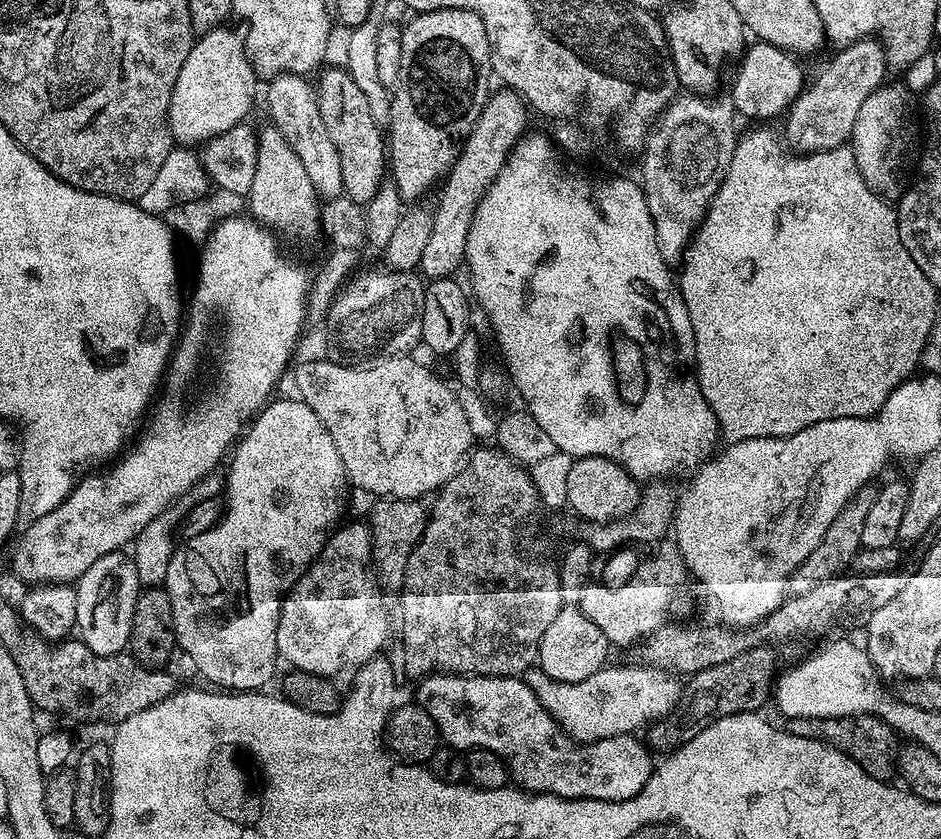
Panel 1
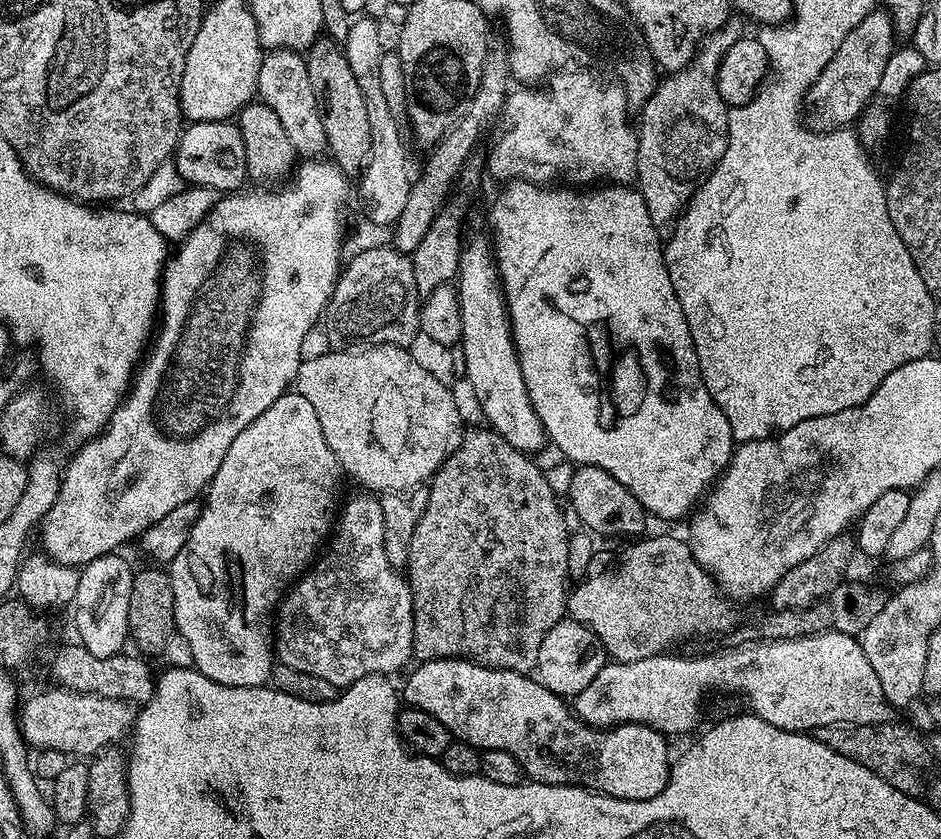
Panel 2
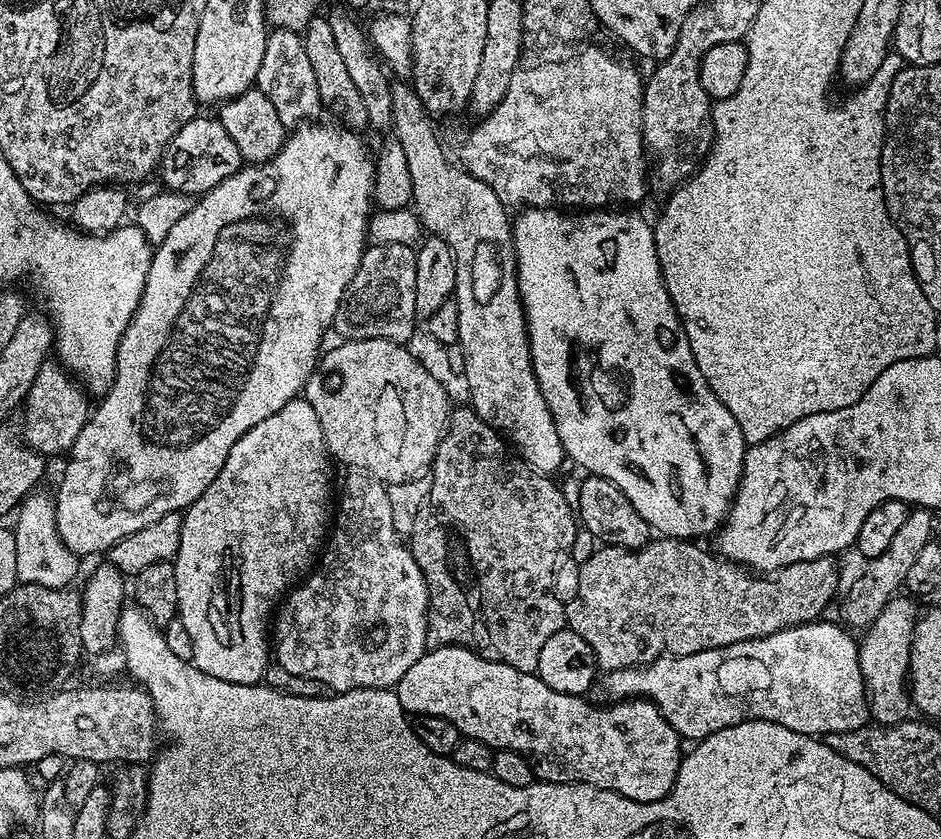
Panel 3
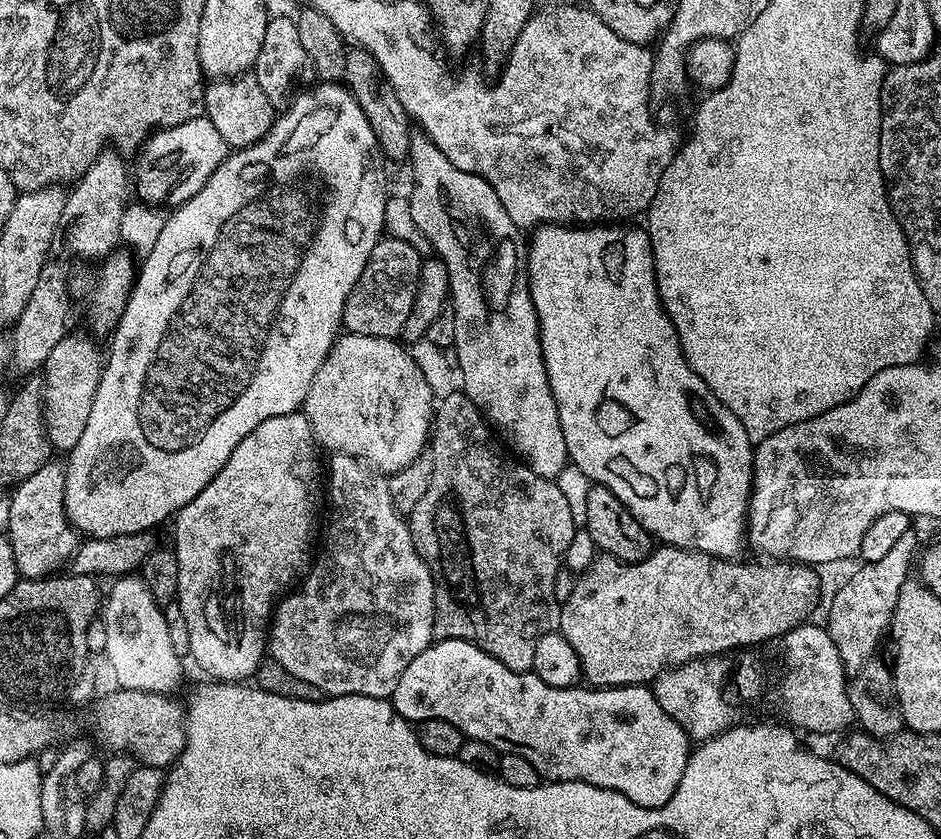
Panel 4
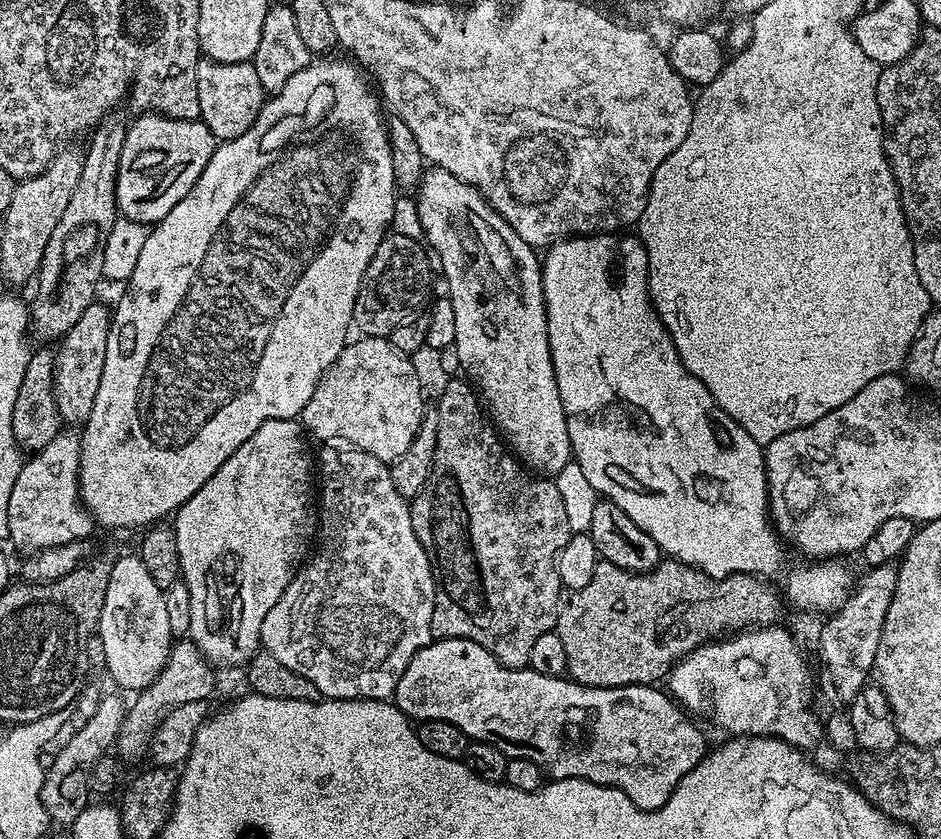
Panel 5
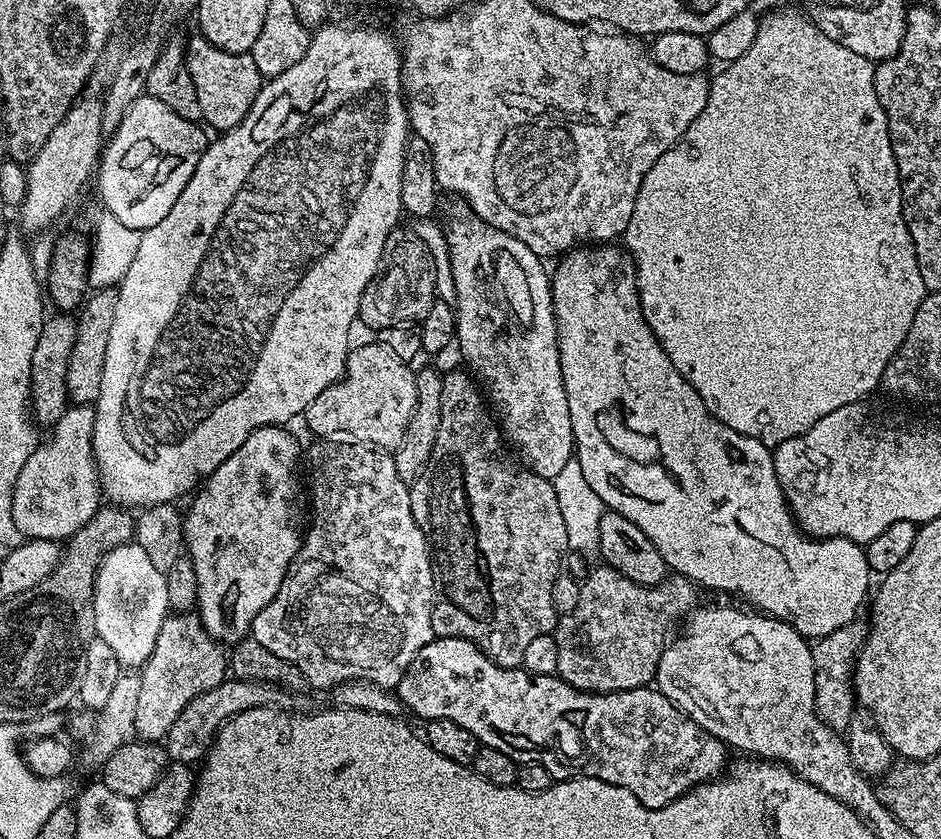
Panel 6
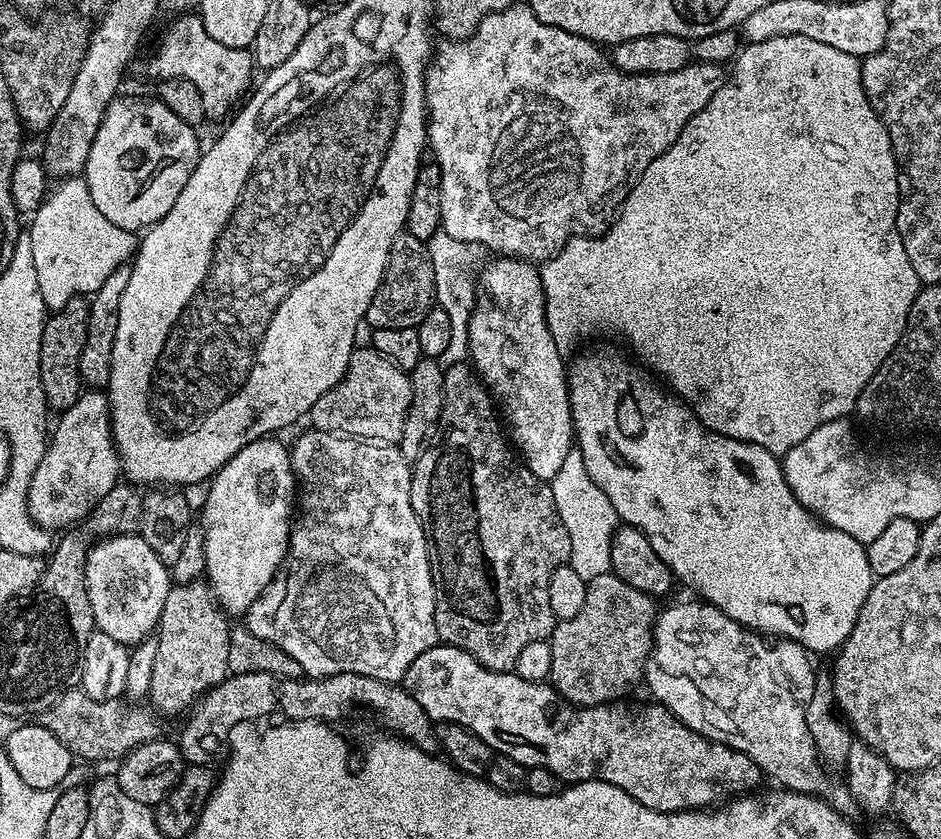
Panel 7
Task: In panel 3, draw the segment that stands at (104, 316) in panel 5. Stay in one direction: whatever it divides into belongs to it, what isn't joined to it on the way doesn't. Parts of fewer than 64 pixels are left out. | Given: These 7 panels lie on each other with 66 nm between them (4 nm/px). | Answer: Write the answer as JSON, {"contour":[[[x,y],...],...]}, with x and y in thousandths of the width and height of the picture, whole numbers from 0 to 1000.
{"contour":[[[50,428],[40,441],[39,449],[36,451],[35,459],[32,460],[31,470],[23,483],[26,528],[31,529],[36,538],[46,540],[47,528],[51,524],[52,545],[53,542],[67,545],[75,540],[83,517],[87,517],[96,499],[94,477],[96,478],[95,468],[82,456],[77,445],[58,428]]]}

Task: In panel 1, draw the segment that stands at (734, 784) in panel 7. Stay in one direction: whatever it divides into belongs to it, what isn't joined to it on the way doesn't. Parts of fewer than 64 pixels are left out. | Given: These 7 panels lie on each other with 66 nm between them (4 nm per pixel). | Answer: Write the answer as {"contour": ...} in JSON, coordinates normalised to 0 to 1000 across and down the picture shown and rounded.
{"contour":[[[460,803],[445,812],[441,833],[447,844],[461,856],[468,881],[475,890],[490,894],[515,892],[525,894],[540,914],[547,938],[572,949],[596,949],[603,954],[668,954],[687,937],[695,919],[694,897],[690,888],[675,882],[675,876],[654,877],[634,882],[632,887],[617,887],[603,877],[595,862],[572,837],[567,822],[547,806],[486,806]]]}

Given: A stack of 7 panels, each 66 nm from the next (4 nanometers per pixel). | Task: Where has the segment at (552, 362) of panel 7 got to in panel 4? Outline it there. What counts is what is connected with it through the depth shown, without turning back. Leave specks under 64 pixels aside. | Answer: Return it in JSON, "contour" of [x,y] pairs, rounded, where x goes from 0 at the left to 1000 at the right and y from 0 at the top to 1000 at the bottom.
{"contour":[[[450,160],[438,161],[436,164],[436,184],[431,195],[433,199],[438,199],[439,224],[438,229],[435,228],[433,230],[437,256],[440,260],[441,268],[444,269],[444,274],[447,275],[454,294],[459,294],[463,299],[460,302],[474,317],[478,366],[482,374],[482,423],[485,426],[485,439],[487,445],[489,443],[489,453],[493,456],[490,458],[491,466],[499,474],[499,479],[504,479],[504,484],[530,517],[537,530],[556,552],[560,553],[574,569],[590,571],[596,560],[603,557],[605,547],[600,522],[597,516],[597,503],[593,503],[593,484],[589,479],[589,470],[584,465],[584,455],[582,454],[580,436],[576,427],[574,390],[572,389],[572,379],[567,369],[567,360],[563,350],[563,336],[561,335],[561,308],[559,304],[558,282],[553,282],[556,281],[554,273],[549,272],[548,266],[542,260],[542,255],[538,255],[538,246],[533,246],[533,241],[529,241],[529,231],[525,231],[525,222],[521,222],[521,217],[516,217],[511,210],[505,210],[495,203],[487,203],[487,198],[482,198],[482,193],[478,193],[478,188],[474,188],[474,184],[470,184],[470,179],[465,179],[465,174],[461,174],[461,169],[455,162]]]}

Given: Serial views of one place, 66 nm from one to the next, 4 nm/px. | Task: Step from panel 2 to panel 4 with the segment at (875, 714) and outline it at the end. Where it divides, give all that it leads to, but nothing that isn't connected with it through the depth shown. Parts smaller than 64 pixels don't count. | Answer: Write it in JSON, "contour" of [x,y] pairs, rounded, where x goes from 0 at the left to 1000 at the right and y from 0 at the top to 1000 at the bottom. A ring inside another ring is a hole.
{"contour":[[[855,741],[831,759],[833,791],[837,795],[829,815],[832,857],[846,870],[855,868],[859,872],[896,874],[902,867],[900,863],[908,858],[901,820],[897,815],[899,797],[879,747],[871,745],[870,749],[863,743]],[[761,784],[734,787],[731,791],[711,795],[695,812],[695,824],[704,846],[708,846],[725,870],[729,870],[732,883],[747,884],[779,867],[778,849],[773,844],[774,830],[765,821],[769,815],[765,789]]]}

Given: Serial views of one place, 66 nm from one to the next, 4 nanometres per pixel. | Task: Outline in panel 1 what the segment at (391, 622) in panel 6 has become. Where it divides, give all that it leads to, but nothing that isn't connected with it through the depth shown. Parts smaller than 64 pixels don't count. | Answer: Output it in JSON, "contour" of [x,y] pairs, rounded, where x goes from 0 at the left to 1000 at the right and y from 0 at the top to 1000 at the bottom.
{"contour":[[[390,623],[370,625],[358,628],[349,640],[340,662],[336,664],[326,682],[310,697],[309,706],[303,709],[298,722],[293,775],[299,788],[311,797],[327,800],[329,803],[357,808],[369,796],[382,799],[388,791],[401,785],[412,768],[412,757],[419,749],[412,745],[412,720],[404,707],[404,696],[395,683],[395,635]]]}

